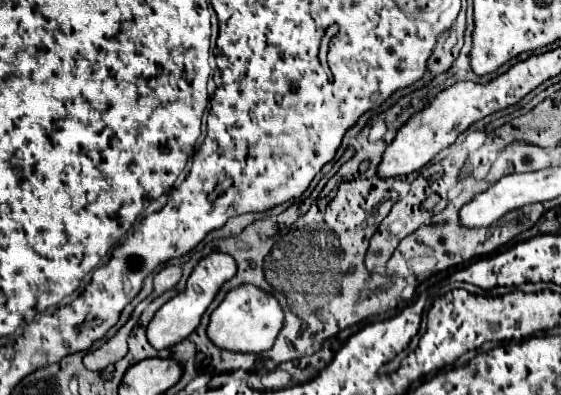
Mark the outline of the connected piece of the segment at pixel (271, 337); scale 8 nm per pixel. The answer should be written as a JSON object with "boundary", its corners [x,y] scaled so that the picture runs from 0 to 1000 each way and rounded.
{"boundary":[[[435,716],[417,727],[389,772],[389,782],[374,797],[371,853],[392,884],[428,894],[463,894],[478,889],[488,873],[503,823],[506,823],[506,782],[496,767],[496,757],[488,747],[478,747],[456,722]]]}

